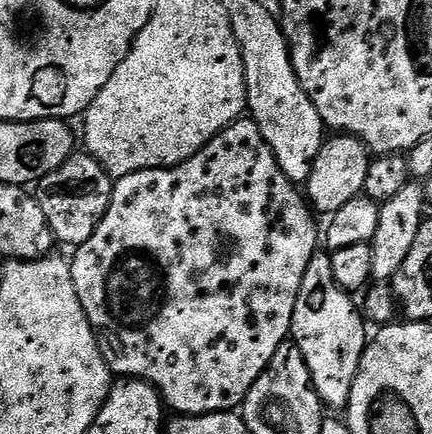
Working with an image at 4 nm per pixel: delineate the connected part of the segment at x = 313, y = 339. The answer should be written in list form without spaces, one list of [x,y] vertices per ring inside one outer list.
[[[318,250],[303,274],[294,316],[291,318],[290,334],[306,358],[312,387],[321,403],[329,409],[332,407],[342,410],[347,407],[353,392],[354,378],[361,366],[362,354],[367,348],[365,341],[359,342],[360,327],[365,327],[366,321],[353,300],[355,299],[338,286],[337,279],[334,278],[331,255],[327,251]]]

